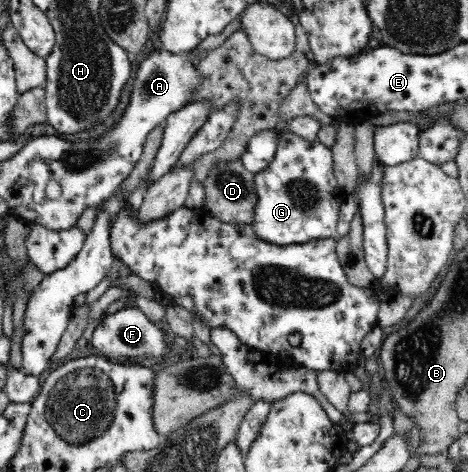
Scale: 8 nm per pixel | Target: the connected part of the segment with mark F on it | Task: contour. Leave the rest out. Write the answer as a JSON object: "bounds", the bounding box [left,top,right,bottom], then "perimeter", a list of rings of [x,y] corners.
{"bounds":[92,307,168,364],"perimeter":[[[124,307],[116,313],[106,315],[94,328],[92,335],[92,346],[95,355],[104,355],[110,361],[124,364],[130,357],[138,358],[147,356],[148,359],[160,357],[168,350],[162,331],[156,327],[155,322],[150,320],[147,315],[134,307]]]}

